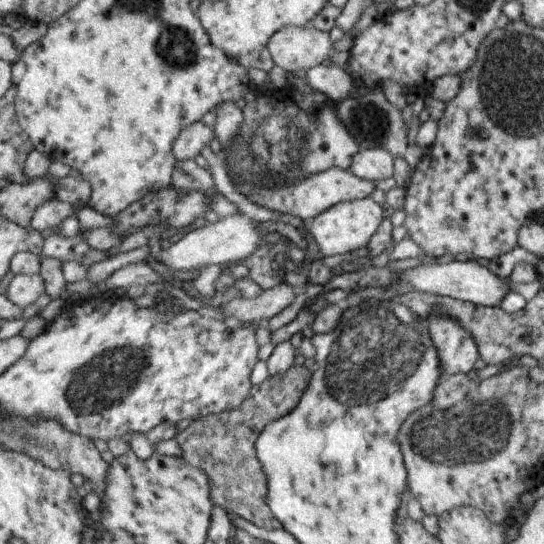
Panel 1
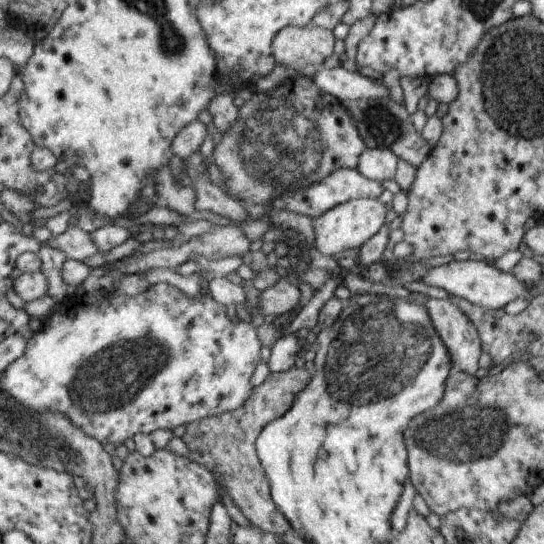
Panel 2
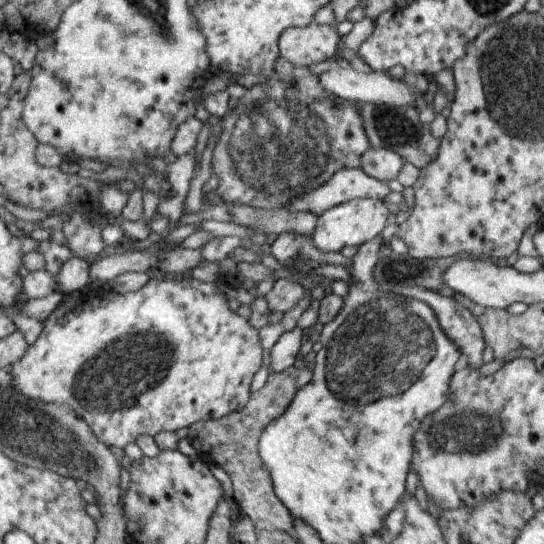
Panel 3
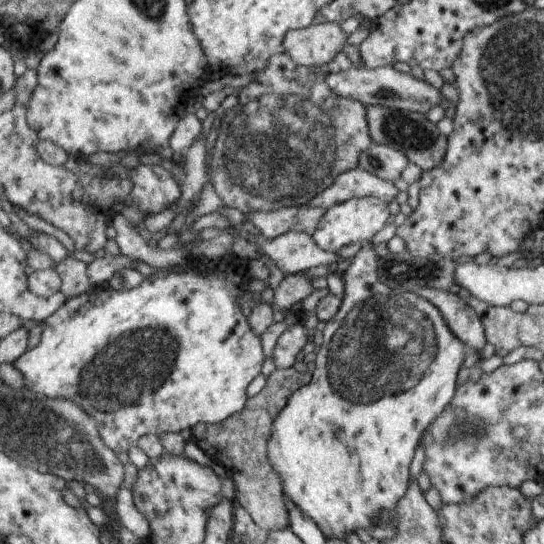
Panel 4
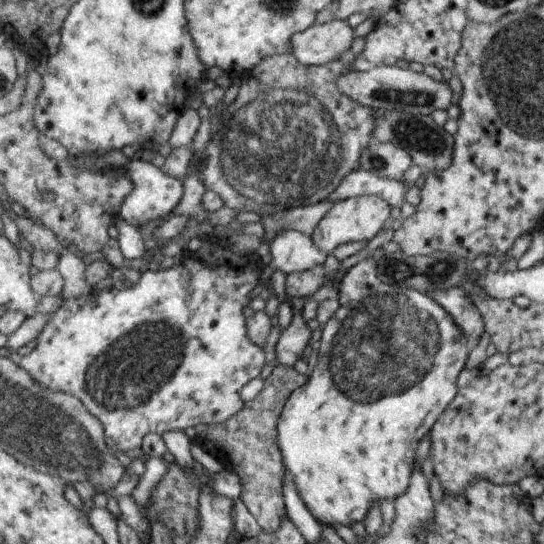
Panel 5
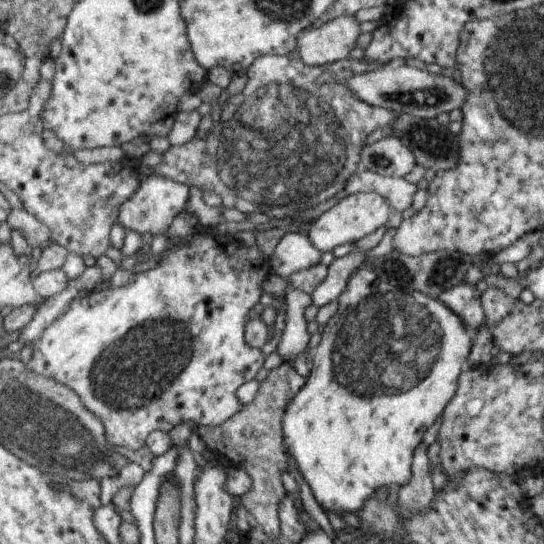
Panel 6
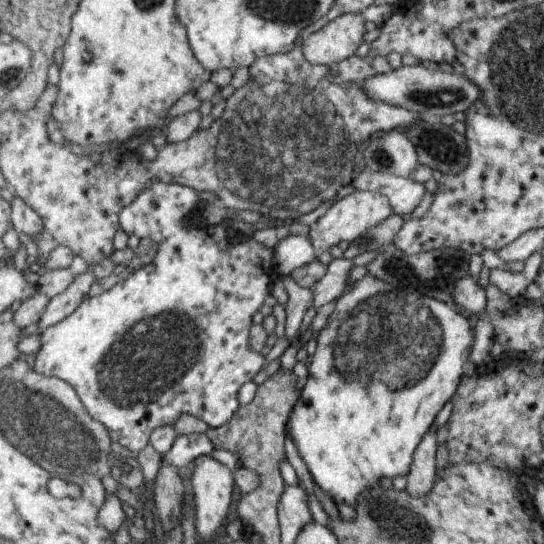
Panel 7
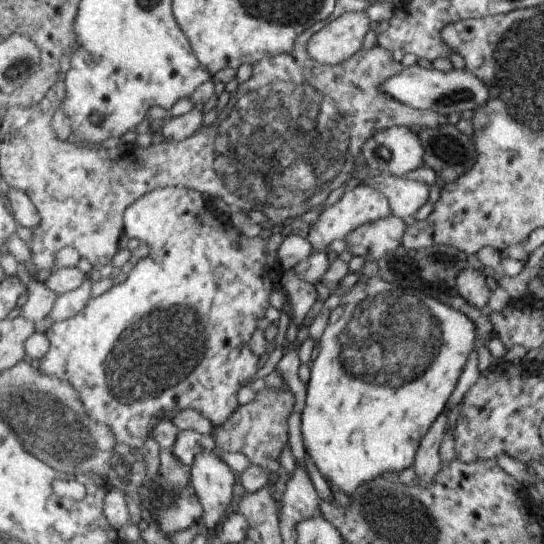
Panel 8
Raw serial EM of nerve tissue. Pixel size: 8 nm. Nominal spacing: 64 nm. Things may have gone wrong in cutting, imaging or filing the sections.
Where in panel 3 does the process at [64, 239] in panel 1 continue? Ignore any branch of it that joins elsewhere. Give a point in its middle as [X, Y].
[6, 149]

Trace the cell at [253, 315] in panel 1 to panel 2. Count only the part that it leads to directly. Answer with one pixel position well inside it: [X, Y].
[282, 298]

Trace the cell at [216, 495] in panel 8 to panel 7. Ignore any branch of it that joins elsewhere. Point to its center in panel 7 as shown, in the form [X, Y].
[211, 483]

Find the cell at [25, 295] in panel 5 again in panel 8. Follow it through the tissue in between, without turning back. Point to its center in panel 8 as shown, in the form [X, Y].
[3, 297]

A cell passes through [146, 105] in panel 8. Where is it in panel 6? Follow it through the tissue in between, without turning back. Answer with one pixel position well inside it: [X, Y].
[124, 63]

